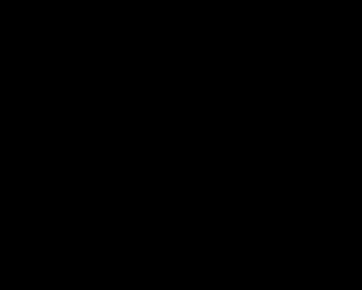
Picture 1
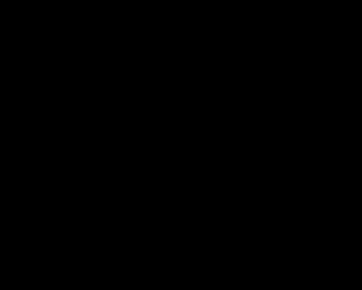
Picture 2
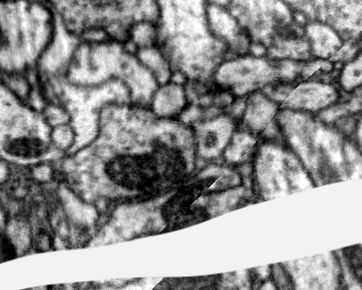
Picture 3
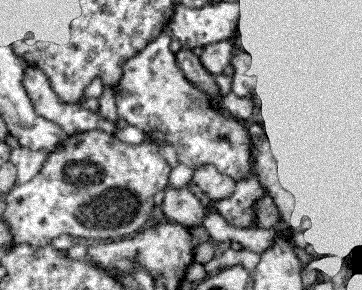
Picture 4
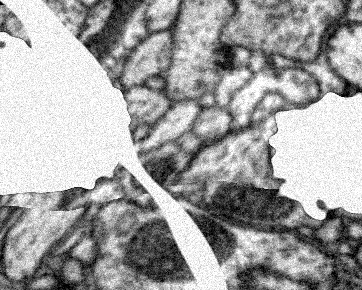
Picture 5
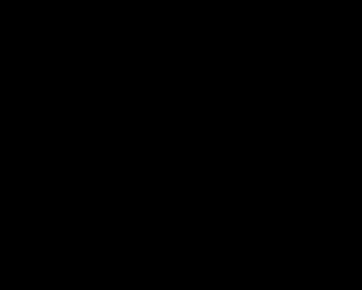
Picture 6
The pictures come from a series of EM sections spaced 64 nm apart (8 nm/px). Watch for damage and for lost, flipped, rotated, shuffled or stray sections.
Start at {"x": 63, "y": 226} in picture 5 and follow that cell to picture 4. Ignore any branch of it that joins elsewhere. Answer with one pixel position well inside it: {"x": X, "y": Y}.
{"x": 277, "y": 278}

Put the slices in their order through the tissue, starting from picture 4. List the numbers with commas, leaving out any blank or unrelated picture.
4, 3, 5

